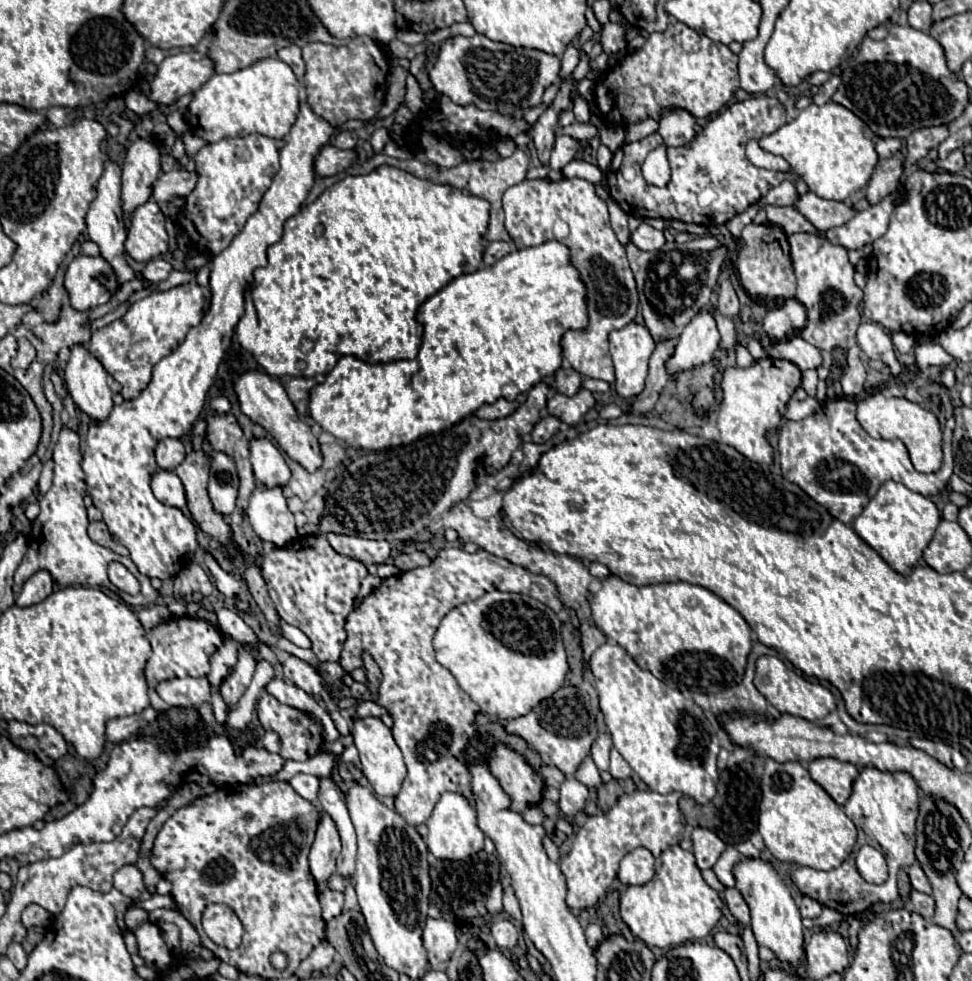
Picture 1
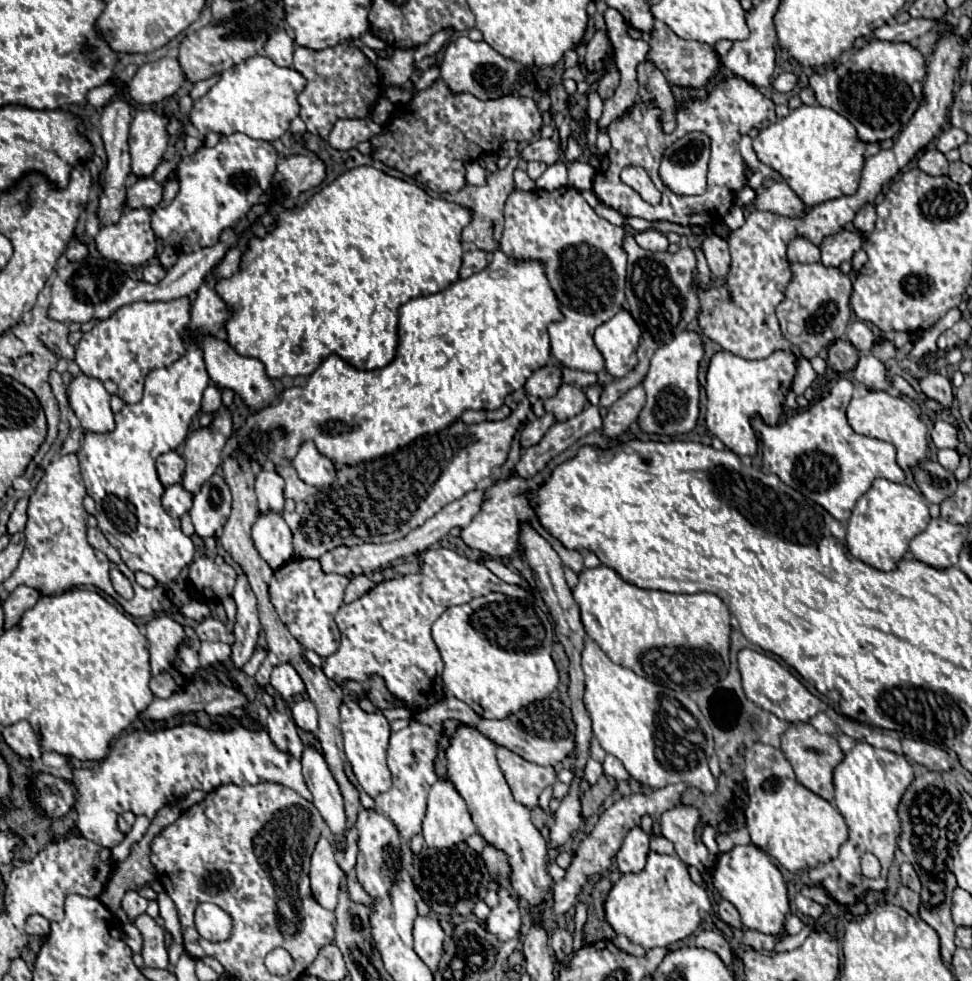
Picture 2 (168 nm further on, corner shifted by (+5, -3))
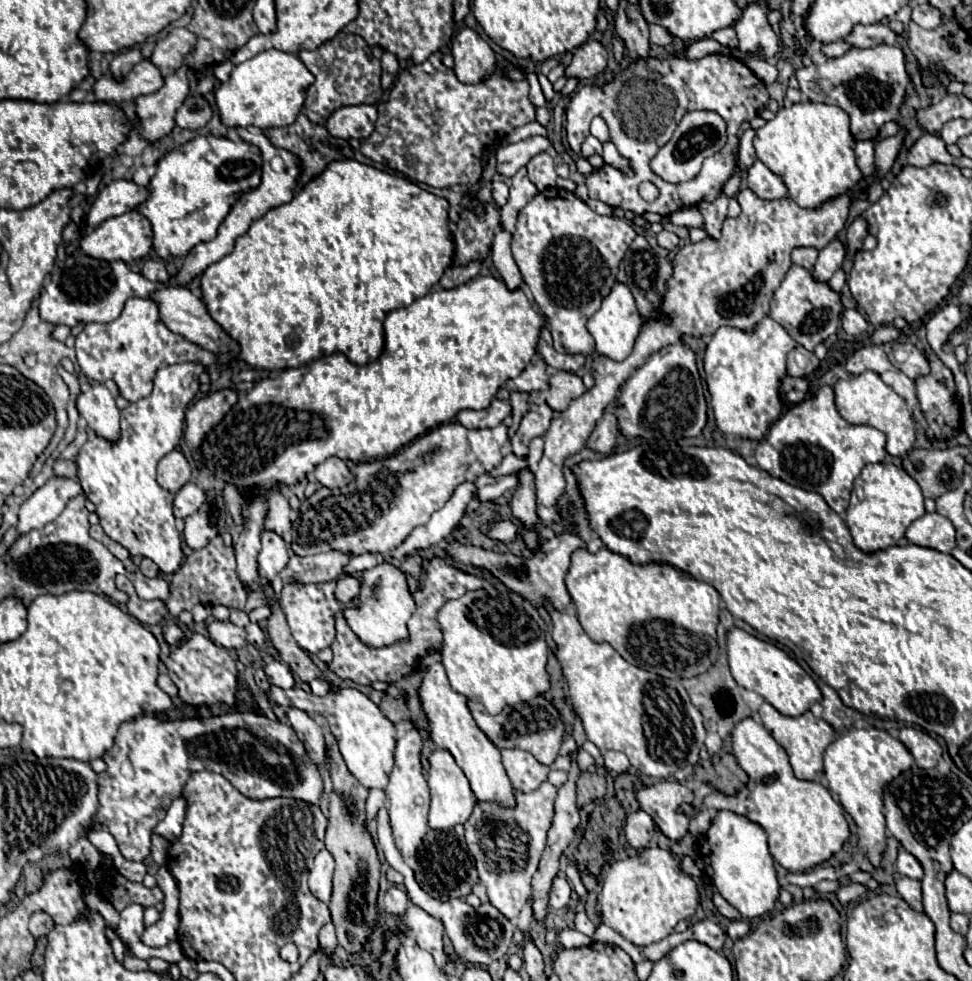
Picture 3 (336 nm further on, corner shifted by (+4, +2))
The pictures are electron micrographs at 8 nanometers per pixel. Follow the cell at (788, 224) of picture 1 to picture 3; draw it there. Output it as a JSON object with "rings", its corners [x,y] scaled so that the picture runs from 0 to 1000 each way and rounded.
{"rings":[[[865,245],[853,247],[853,249],[843,257],[841,269],[838,269],[838,273],[836,273],[836,281],[838,281],[841,285],[851,287],[851,285],[857,281],[857,277],[865,271],[867,263],[869,263],[869,249],[867,249]]]}

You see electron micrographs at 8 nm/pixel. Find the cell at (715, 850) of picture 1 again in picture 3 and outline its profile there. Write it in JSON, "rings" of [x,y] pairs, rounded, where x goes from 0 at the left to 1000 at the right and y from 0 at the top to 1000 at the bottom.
{"rings":[[[676,797],[655,807],[659,826],[664,826],[678,846],[690,856],[699,858],[709,846],[709,832],[699,828],[701,820],[713,818],[713,807],[699,797]]]}

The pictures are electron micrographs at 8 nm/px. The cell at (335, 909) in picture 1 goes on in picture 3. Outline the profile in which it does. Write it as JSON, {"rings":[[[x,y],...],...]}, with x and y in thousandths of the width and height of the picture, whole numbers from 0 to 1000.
{"rings":[[[330,866],[324,873],[324,883],[322,883],[320,891],[318,891],[318,905],[334,922],[341,915],[341,895],[343,895],[343,887],[345,887],[343,873],[336,866]]]}

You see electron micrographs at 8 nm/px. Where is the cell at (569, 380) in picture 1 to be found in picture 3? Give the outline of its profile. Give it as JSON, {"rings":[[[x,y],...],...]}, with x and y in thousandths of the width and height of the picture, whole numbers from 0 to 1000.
{"rings":[[[550,363],[550,367],[546,367],[546,371],[530,387],[522,387],[520,396],[532,398],[532,400],[563,398],[565,396],[565,383],[563,383],[561,367],[557,363]]]}

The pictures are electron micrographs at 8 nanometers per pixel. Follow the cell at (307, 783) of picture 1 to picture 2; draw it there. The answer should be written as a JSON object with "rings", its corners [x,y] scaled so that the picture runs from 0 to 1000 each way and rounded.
{"rings":[[[183,739],[156,747],[133,742],[119,753],[105,778],[101,776],[93,784],[78,784],[74,796],[80,804],[80,851],[111,865],[128,857],[128,849],[121,845],[121,831],[136,827],[158,835],[167,821],[181,819],[198,804],[214,808],[233,798],[265,800],[276,796],[294,800],[319,817],[309,776],[284,764],[274,743],[257,745],[249,739],[237,745],[216,745],[206,739]]]}

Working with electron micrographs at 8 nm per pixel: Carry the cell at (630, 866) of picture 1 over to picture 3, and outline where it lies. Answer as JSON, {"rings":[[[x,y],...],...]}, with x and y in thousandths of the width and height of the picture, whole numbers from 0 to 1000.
{"rings":[[[655,826],[643,836],[643,856],[649,866],[662,866],[674,850],[674,838],[662,826]]]}

